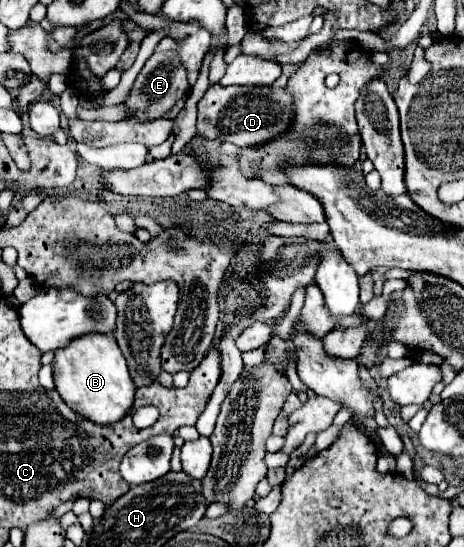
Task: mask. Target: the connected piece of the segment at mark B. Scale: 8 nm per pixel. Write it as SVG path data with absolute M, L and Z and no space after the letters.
M87 333L75 337L69 345L55 349L53 379L61 399L77 413L99 425L113 425L123 419L127 409L133 405L135 383L131 381L127 361L113 335Z

